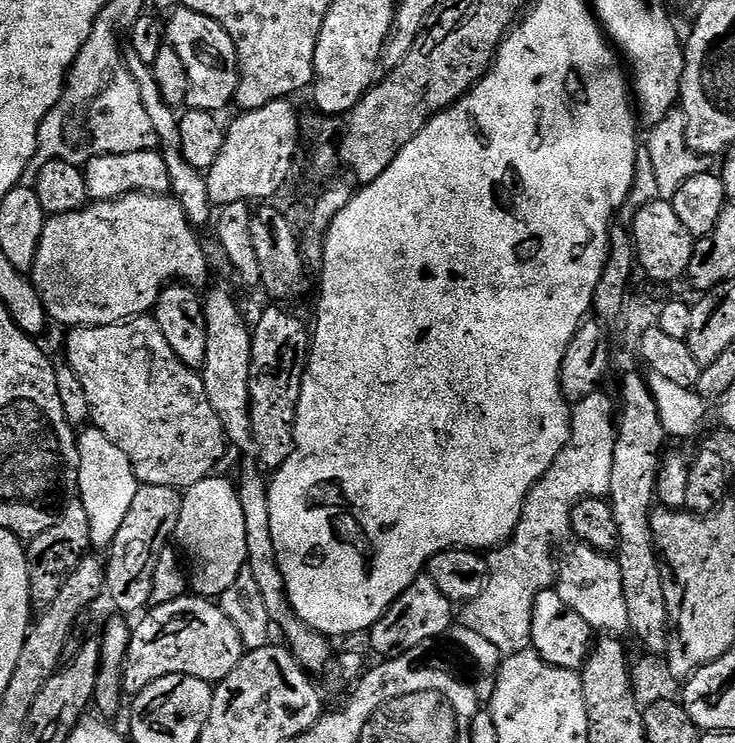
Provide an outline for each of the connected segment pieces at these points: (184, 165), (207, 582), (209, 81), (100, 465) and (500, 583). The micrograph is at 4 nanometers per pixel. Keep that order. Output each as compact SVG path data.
M130 46L123 49L123 57L130 74L133 76L134 82L137 83L138 90L140 90L142 105L144 105L144 109L152 121L159 149L164 156L166 168L169 171L172 188L171 193L186 212L186 216L192 226L195 228L203 228L202 226L211 223L214 216L214 210L209 198L208 181L207 177L201 173L201 171L192 167L183 157L181 151L179 115L177 111L171 108L162 98L161 90L158 88L157 80L154 78L152 72L152 65L142 62L142 59Z
M219 474L207 476L202 482L190 486L183 493L182 514L178 514L175 543L190 569L190 588L197 596L218 598L230 585L238 574L246 571L248 555L246 554L246 517L242 515L242 502L235 483L223 480Z
M186 7L175 9L166 20L166 40L174 50L178 50L178 58L186 66L190 86L188 87L189 109L220 114L224 107L236 99L236 90L240 81L240 59L234 46L234 38L226 34L214 18L206 18L206 14L198 14Z
M88 426L79 433L80 441L76 452L80 455L80 465L76 468L76 484L80 487L78 498L86 506L86 515L90 518L90 545L93 549L111 548L126 514L130 514L130 505L134 503L134 494L138 494L140 481L137 480L130 458L102 430Z
M606 392L589 394L582 402L571 405L572 429L562 454L554 458L550 470L530 490L511 540L487 553L486 588L461 609L461 625L494 643L503 657L510 658L531 647L534 599L558 579L558 560L552 557L552 544L572 536L574 506L583 500L607 497L610 490L618 408Z

